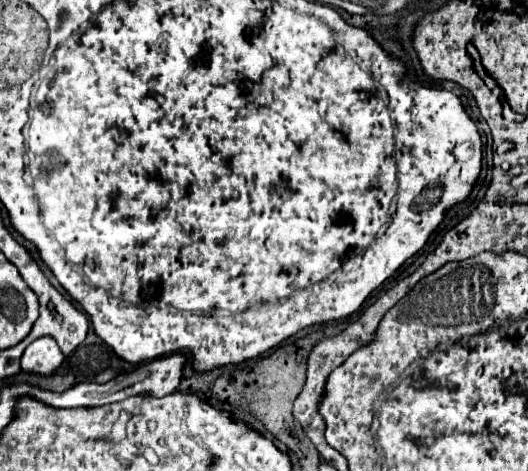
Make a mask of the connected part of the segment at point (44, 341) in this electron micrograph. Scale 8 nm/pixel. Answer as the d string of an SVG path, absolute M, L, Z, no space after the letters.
M38 338L34 340L22 354L22 370L34 374L52 374L62 364L64 354L58 350L54 338Z

